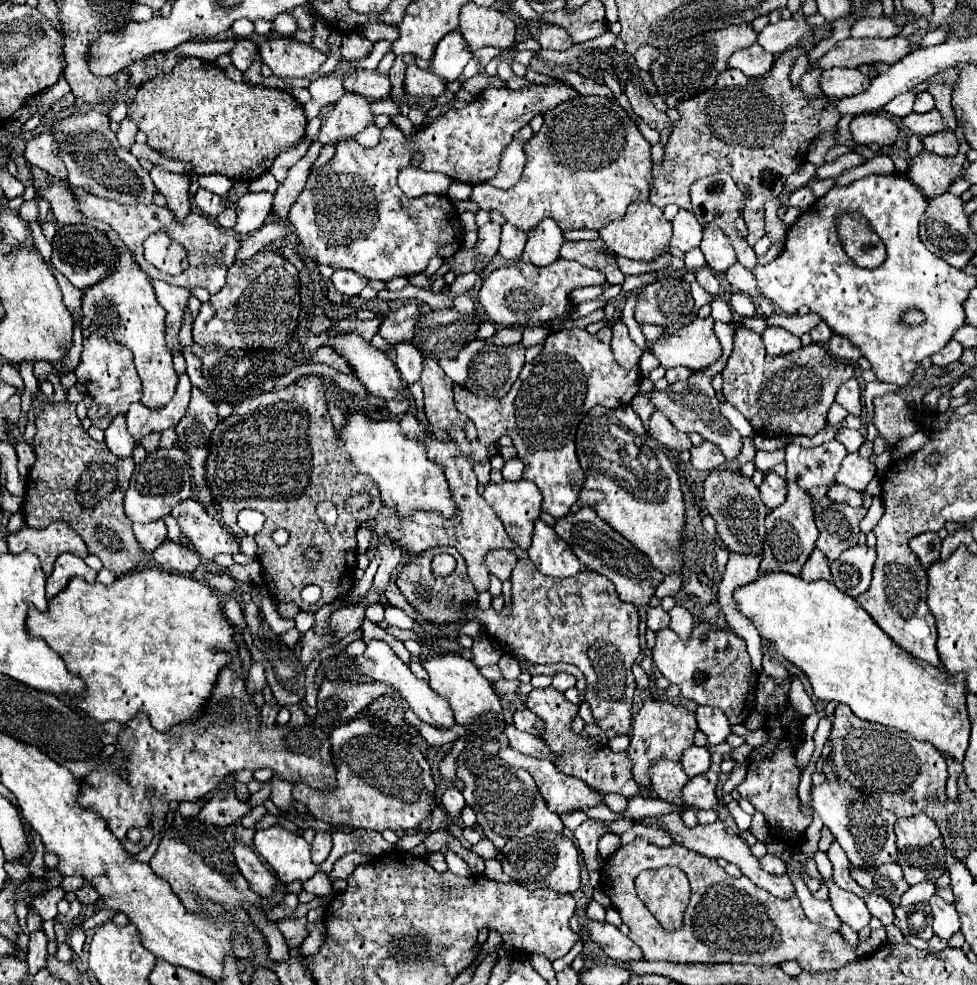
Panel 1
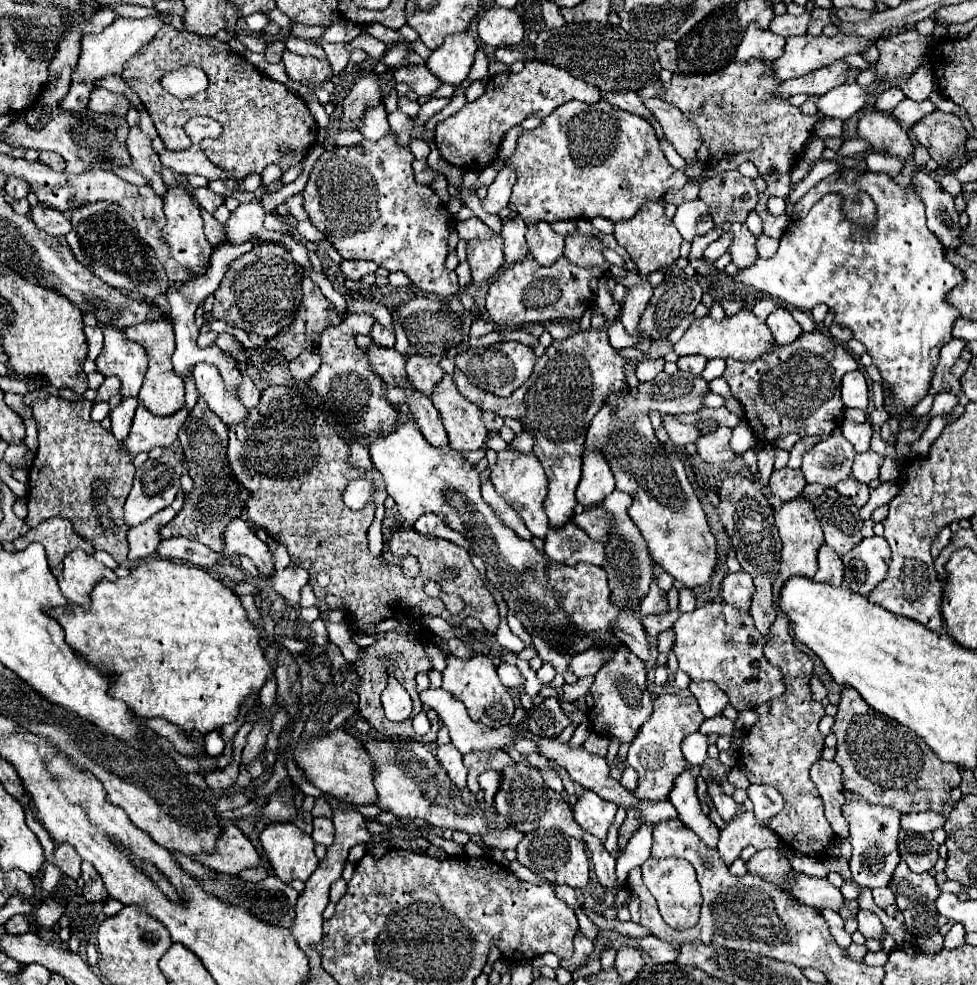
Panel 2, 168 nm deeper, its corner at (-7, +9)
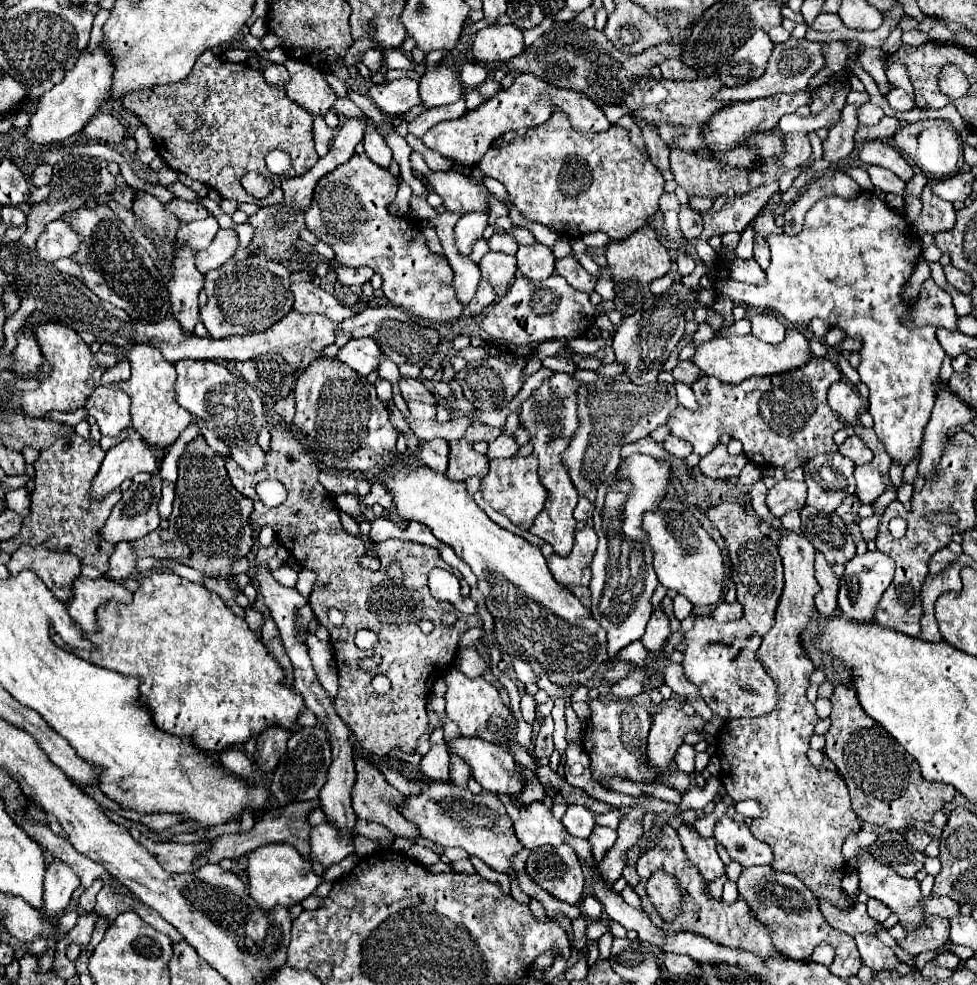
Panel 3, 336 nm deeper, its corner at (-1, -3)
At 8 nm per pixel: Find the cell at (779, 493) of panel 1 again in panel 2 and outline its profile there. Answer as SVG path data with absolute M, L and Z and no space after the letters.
M783 468L783 470L775 470L771 474L769 480L769 488L775 496L779 496L783 502L789 502L793 498L799 498L803 488L805 488L805 480L803 480L803 472L801 470L791 470L791 468Z

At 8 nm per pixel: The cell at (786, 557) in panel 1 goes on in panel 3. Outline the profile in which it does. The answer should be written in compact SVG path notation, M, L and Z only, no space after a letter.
M785 530L779 538L785 586L775 612L775 624L763 636L757 650L757 660L777 680L779 702L773 712L761 718L727 720L719 732L717 756L721 760L721 782L733 802L755 798L765 804L765 816L755 818L749 830L757 840L771 846L775 856L773 868L795 874L815 896L827 896L839 908L849 910L849 904L841 898L841 878L845 874L841 844L847 834L859 832L861 822L841 776L831 770L813 768L807 758L809 740L819 716L805 694L815 666L801 650L799 634L819 618L813 608L813 596L819 592L813 570L815 552L803 534Z

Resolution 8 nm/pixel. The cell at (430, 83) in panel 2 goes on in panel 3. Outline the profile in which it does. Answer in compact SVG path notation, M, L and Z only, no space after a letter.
M399 78L395 82L385 82L369 90L369 98L389 116L401 116L413 106L421 104L419 82L413 78Z

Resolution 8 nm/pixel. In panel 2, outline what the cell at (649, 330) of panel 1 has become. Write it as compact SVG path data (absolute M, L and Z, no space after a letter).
M585 330L567 340L555 340L547 352L537 358L531 378L521 384L509 398L499 398L481 392L477 386L469 384L461 370L455 370L457 390L481 410L489 410L501 418L515 418L523 424L523 430L531 432L537 444L533 452L543 464L545 476L549 480L545 514L549 518L549 528L561 528L573 518L573 508L577 506L575 490L581 480L581 452L587 436L587 428L593 416L603 406L605 396L611 390L621 390L627 386L623 374L625 358L609 344L609 338L601 330Z

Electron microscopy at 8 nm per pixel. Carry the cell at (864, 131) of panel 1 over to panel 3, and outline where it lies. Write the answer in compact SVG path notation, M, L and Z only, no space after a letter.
M867 140L867 142L863 142L859 158L867 166L877 164L877 166L883 166L883 168L895 172L905 182L909 182L913 178L913 168L905 162L901 152L897 148L893 148L891 144L883 142L883 140Z

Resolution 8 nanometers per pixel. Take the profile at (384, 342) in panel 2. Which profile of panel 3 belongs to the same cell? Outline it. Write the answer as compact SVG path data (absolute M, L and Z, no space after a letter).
M351 338L337 354L337 360L361 376L369 376L381 362L381 348L369 338Z

